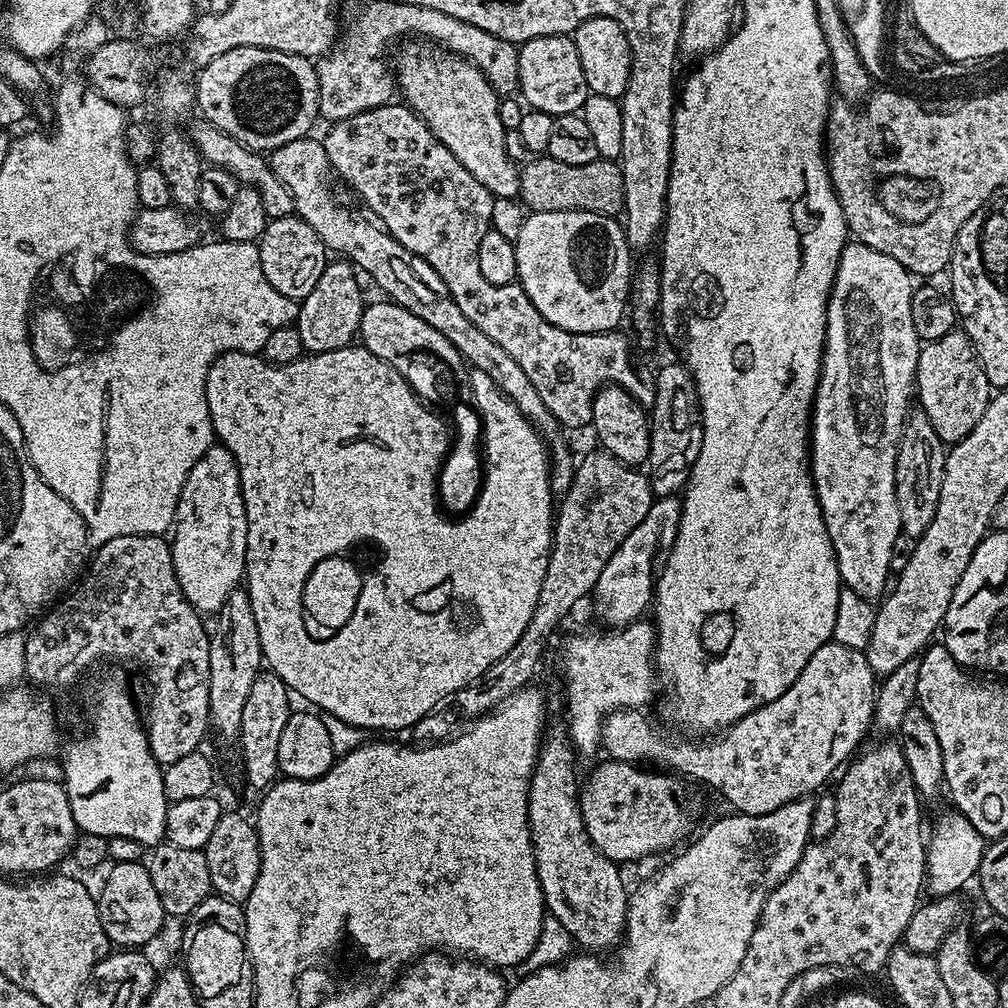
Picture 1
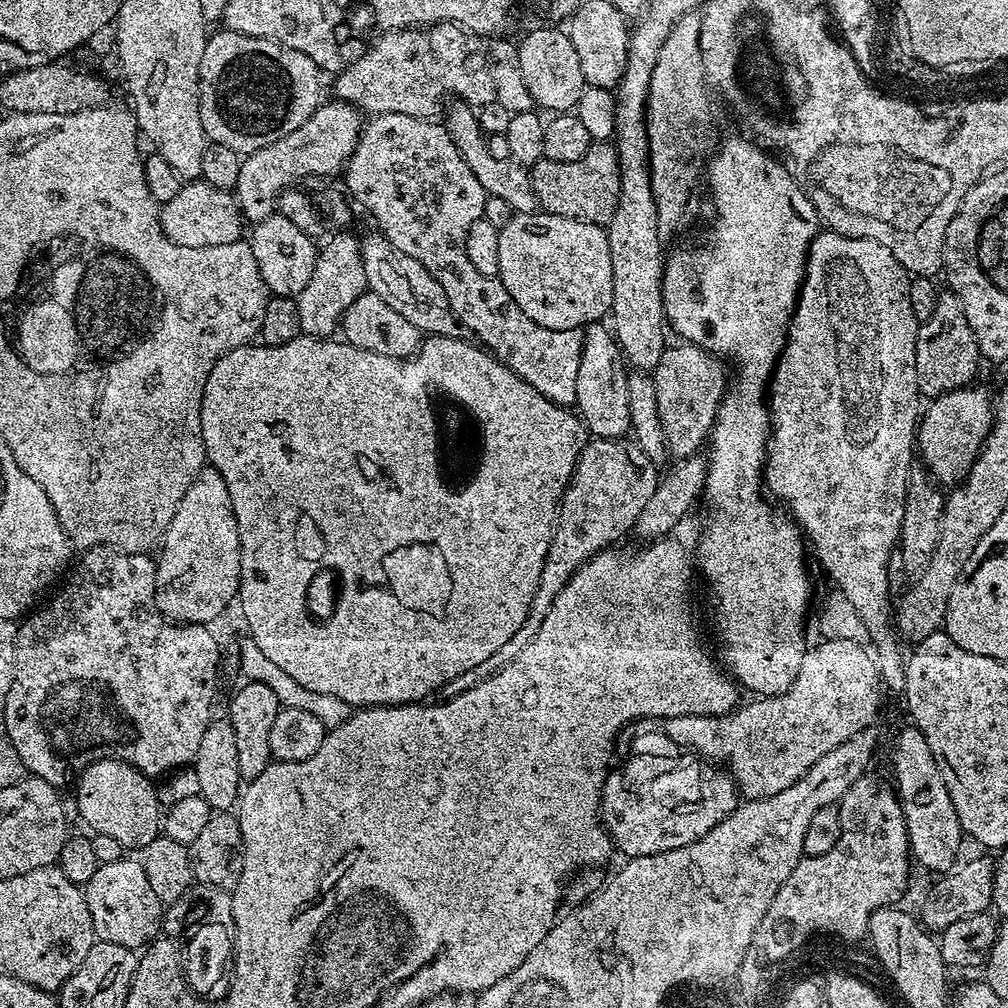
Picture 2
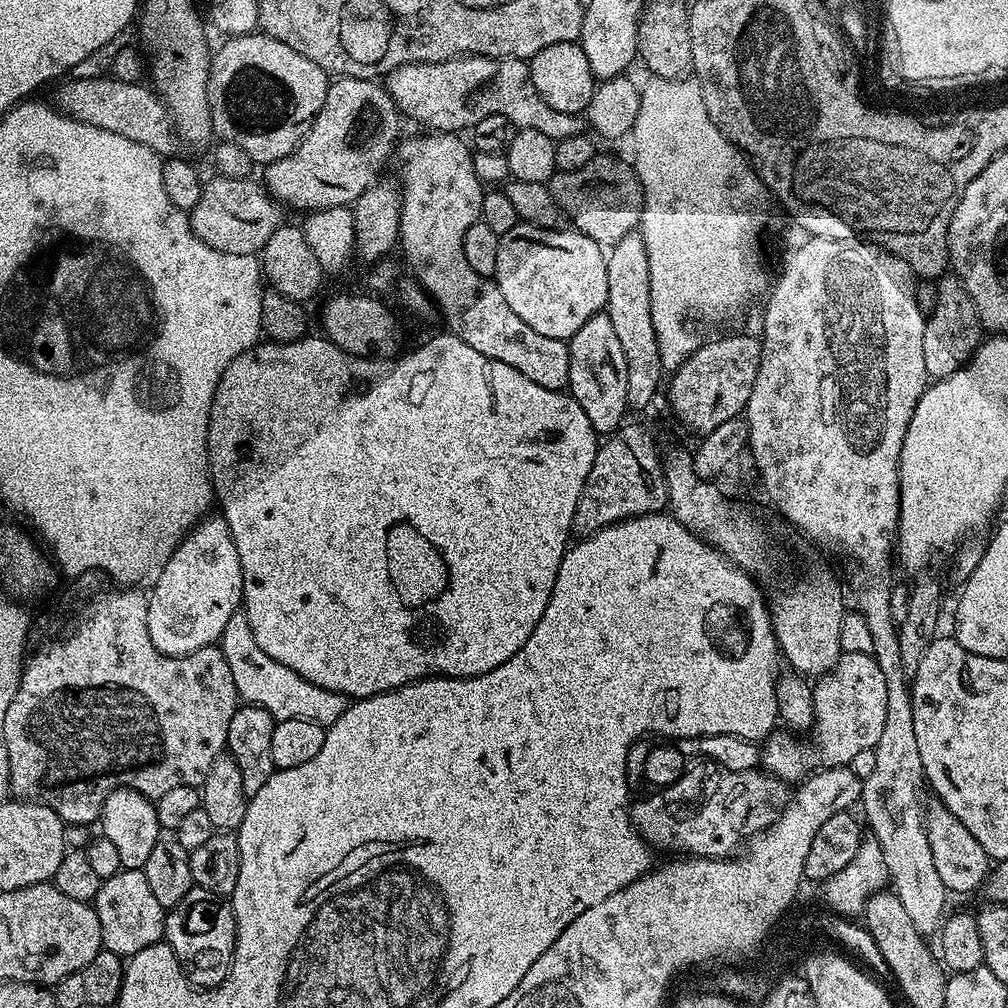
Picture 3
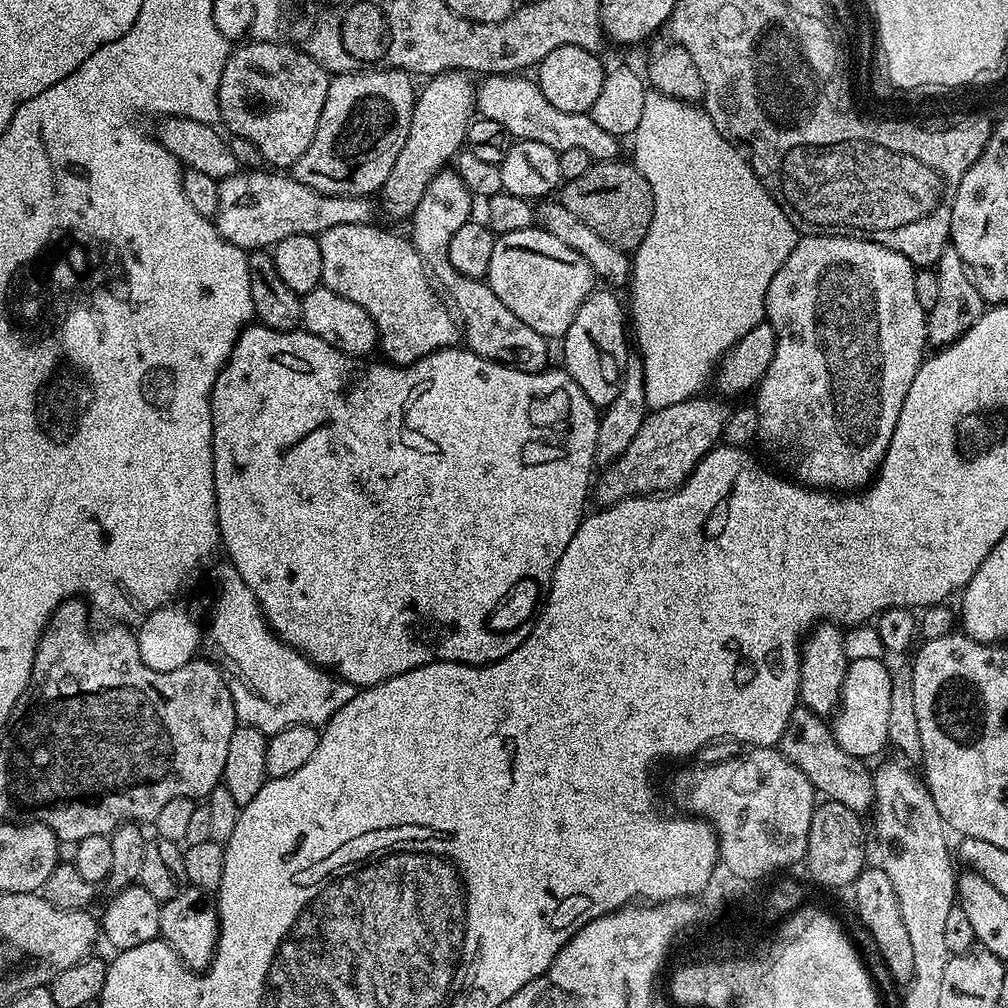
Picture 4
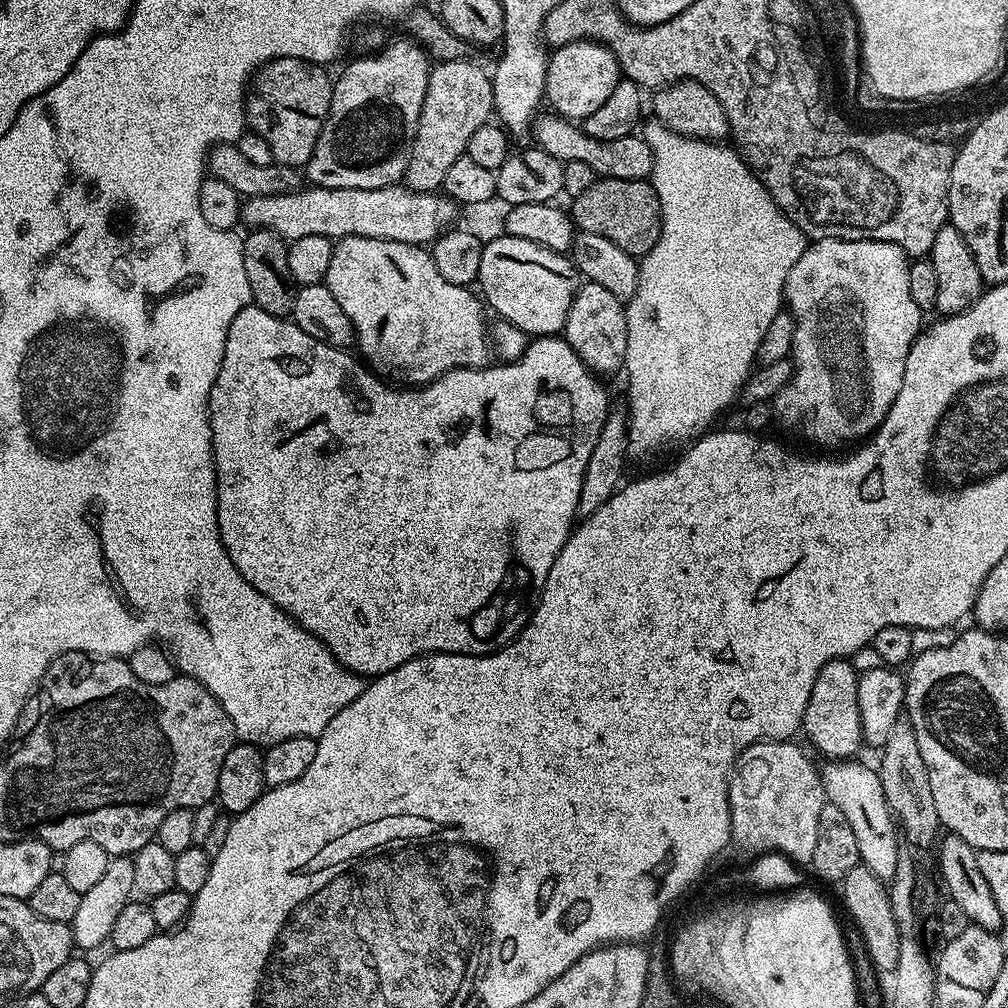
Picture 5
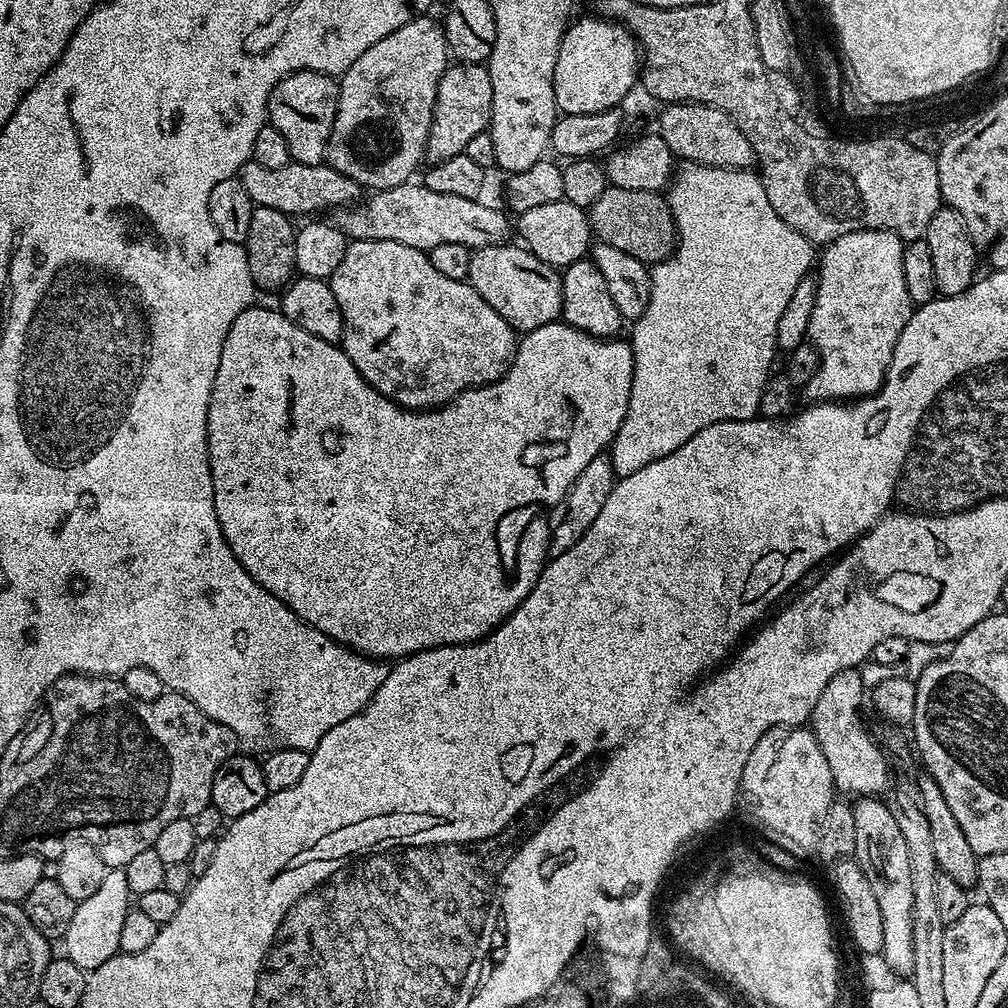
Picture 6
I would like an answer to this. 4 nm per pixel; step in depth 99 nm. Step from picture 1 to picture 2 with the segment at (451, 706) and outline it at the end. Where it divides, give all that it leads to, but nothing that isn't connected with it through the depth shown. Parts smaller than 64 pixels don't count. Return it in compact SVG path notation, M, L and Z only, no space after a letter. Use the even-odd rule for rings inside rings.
M628 438L618 440L593 439L584 445L576 463L572 483L564 491L560 510L556 517L556 531L552 534L550 550L546 554L544 569L540 575L540 589L532 603L530 620L533 625L544 623L553 601L569 580L588 560L600 552L607 552L624 535L636 527L638 516L646 510L646 504L660 485L658 465Z

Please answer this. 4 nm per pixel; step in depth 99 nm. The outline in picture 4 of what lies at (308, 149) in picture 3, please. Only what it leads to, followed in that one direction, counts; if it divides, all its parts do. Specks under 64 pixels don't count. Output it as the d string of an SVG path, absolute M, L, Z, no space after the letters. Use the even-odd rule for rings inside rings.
M383 68L377 72L341 72L333 75L329 79L326 102L318 118L318 130L306 154L302 154L302 158L298 158L298 162L292 165L290 175L298 182L310 186L310 190L318 190L327 196L371 197L379 193L406 143L406 134L410 134L410 118L417 94L412 83L413 77L399 68Z

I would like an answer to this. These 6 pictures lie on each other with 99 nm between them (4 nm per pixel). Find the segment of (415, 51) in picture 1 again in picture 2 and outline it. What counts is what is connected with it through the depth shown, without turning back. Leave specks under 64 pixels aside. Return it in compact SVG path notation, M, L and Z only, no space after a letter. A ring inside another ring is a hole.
M456 102L453 105L452 113L450 113L451 108L447 113L449 116L448 120L446 119L446 127L454 138L454 146L458 146L462 158L466 158L466 166L470 166L470 170L474 170L474 178L478 178L478 182L482 182L482 186L489 196L504 199L511 206L513 213L535 213L538 205L532 185L531 171L525 165L515 163L512 160L494 158L492 145L485 133L483 124L480 122L479 115L463 102Z

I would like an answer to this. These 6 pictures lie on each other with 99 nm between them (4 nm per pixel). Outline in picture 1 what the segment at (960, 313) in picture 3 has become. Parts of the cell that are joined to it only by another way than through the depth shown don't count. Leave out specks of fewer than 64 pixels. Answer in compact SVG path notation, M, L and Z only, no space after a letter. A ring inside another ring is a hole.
M962 330L927 341L921 347L914 392L919 407L924 409L926 418L930 418L930 426L934 426L938 438L946 446L957 444L966 438L966 434L970 434L970 430L974 430L974 426L978 426L978 418L986 414L986 406L994 395L992 384L982 370L970 338Z

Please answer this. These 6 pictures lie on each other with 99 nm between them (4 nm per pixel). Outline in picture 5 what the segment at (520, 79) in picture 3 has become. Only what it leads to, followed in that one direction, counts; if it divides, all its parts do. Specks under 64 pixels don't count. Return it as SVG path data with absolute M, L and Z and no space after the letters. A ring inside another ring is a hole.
M555 114L537 115L532 121L530 136L533 136L535 147L540 148L546 154L553 156L555 160L574 162L586 162L590 170L600 178L622 178L623 180L648 180L652 174L652 151L645 142L643 135L633 134L614 138L613 140L599 140L590 138L579 123L564 119Z

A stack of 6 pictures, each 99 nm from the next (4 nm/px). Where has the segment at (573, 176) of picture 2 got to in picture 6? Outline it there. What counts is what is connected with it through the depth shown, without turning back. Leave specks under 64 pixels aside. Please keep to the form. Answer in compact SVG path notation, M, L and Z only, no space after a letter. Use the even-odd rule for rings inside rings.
M611 186L587 209L590 232L599 243L631 254L643 264L660 264L676 251L676 223L667 199L646 190L622 190Z

